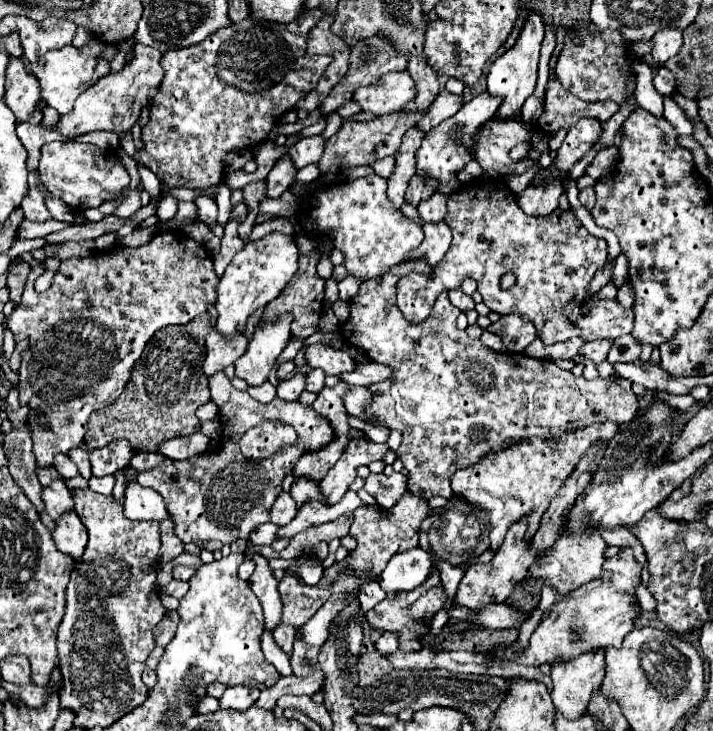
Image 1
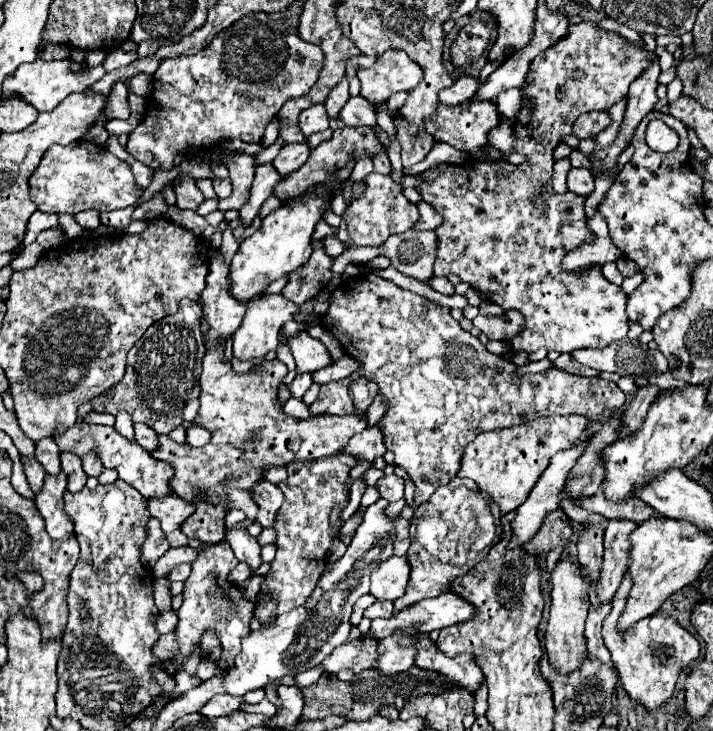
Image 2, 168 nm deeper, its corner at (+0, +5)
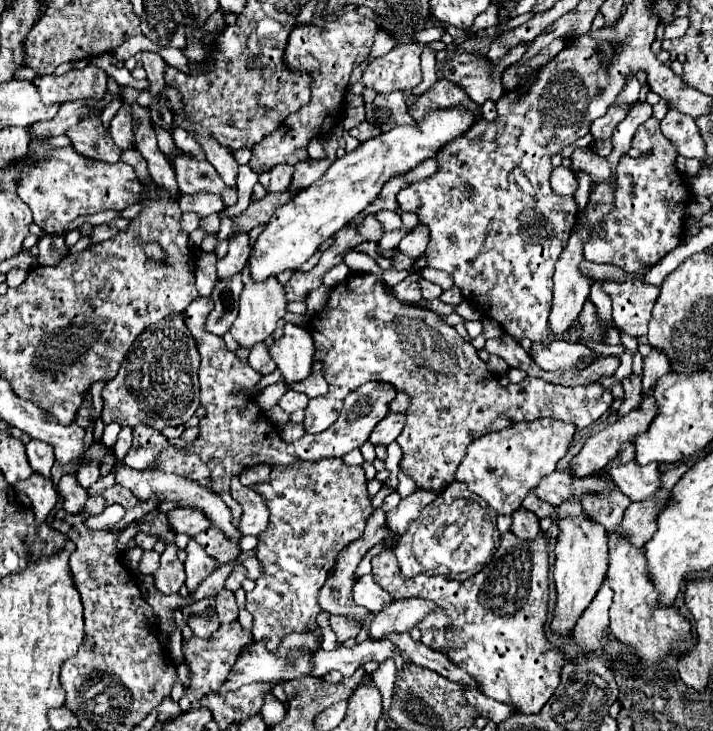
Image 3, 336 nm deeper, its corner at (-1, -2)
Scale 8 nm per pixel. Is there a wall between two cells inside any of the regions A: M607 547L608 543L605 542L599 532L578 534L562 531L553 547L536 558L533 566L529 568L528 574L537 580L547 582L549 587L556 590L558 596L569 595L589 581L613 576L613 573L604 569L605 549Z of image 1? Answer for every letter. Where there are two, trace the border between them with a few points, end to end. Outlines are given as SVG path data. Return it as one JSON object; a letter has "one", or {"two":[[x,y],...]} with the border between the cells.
{"A":"one"}

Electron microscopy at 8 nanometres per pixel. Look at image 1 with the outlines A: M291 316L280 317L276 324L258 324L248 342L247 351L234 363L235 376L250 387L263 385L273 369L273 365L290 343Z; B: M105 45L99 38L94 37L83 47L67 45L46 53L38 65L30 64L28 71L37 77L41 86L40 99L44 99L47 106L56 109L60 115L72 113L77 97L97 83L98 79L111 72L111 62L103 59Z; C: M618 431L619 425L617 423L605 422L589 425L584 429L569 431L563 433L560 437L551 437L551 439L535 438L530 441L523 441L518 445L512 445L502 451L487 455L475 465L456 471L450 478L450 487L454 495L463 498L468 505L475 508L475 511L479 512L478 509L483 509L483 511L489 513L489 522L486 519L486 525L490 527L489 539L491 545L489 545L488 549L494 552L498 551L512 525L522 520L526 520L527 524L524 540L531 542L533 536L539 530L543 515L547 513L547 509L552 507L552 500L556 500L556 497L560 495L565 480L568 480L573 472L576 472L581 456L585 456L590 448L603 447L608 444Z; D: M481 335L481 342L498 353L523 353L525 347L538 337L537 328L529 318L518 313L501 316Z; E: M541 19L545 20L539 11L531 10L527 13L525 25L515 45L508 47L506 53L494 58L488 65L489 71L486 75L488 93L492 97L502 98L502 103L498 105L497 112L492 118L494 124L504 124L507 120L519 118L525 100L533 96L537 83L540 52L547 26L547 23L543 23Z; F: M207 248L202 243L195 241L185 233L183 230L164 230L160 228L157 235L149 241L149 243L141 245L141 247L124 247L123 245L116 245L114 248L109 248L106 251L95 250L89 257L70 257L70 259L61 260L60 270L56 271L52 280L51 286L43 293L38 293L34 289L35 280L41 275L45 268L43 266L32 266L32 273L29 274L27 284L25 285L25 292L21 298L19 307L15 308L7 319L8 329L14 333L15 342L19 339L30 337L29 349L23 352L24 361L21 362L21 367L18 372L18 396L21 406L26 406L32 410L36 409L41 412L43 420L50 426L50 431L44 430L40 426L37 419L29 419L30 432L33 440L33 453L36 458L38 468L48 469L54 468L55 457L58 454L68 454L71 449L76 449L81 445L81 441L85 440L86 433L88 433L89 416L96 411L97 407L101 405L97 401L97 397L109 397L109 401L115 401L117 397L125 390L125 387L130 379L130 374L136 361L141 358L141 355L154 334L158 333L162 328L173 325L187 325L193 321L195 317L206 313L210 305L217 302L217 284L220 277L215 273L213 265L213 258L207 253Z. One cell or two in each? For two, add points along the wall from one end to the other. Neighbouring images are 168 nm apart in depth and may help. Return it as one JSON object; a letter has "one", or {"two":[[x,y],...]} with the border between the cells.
{"A":"one","B":"one","C":"one","D":{"two":[[486,330],[494,332],[502,340],[508,351]]},"E":"one","F":"one"}

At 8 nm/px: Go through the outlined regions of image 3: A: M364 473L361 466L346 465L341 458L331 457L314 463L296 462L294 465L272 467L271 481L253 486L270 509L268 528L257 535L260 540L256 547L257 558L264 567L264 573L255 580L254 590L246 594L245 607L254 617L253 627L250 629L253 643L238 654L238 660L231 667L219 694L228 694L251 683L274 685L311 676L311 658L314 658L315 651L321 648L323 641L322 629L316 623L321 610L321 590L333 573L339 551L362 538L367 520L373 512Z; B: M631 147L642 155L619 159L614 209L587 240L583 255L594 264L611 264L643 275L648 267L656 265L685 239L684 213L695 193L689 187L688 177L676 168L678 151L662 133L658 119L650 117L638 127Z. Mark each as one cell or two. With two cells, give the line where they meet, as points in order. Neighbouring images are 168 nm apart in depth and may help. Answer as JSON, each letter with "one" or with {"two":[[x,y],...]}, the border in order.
{"A":{"two":[[317,627],[313,630],[285,634],[272,651],[265,646],[263,640],[253,640]]},"B":"one"}

